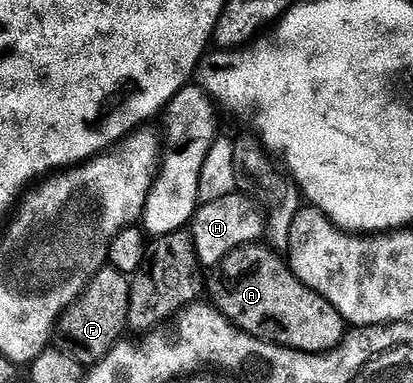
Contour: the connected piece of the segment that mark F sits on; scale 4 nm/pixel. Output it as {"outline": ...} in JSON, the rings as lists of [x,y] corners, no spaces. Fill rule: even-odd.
{"outline":[[[112,267],[100,269],[91,283],[65,309],[55,330],[56,348],[84,367],[92,367],[112,351],[129,329],[130,278]]]}

